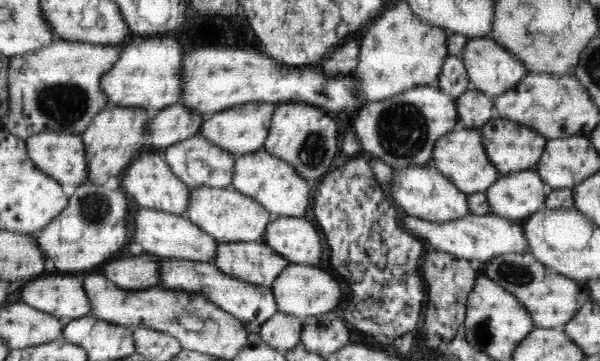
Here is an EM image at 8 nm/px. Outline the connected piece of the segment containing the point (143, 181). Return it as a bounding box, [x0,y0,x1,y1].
[119,153,190,217]

